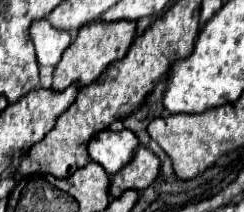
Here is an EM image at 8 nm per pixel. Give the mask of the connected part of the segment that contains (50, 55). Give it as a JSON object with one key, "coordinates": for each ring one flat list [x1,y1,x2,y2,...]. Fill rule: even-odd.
{"coordinates":[[39,20,31,26,31,40,35,44,37,62,41,66,55,66,69,48,71,34,53,28,47,20]]}

